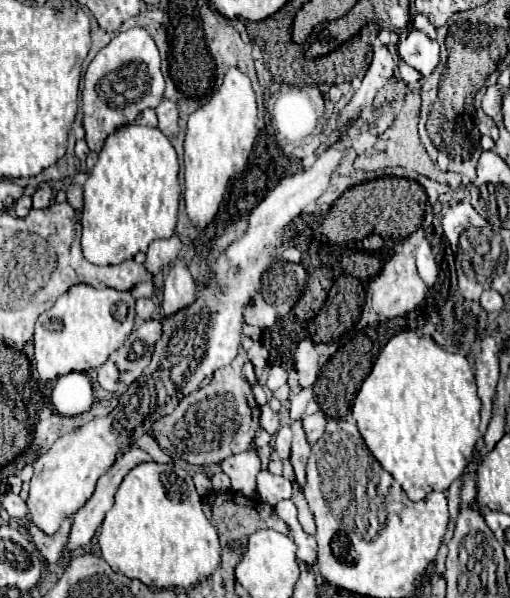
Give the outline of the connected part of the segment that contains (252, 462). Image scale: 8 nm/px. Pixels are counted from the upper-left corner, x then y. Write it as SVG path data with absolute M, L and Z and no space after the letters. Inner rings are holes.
M252 445L252 449L248 449L244 453L236 453L232 457L226 457L222 461L222 471L230 477L232 489L236 493L240 493L248 499L258 499L256 477L262 471L262 461L260 461L254 445Z

